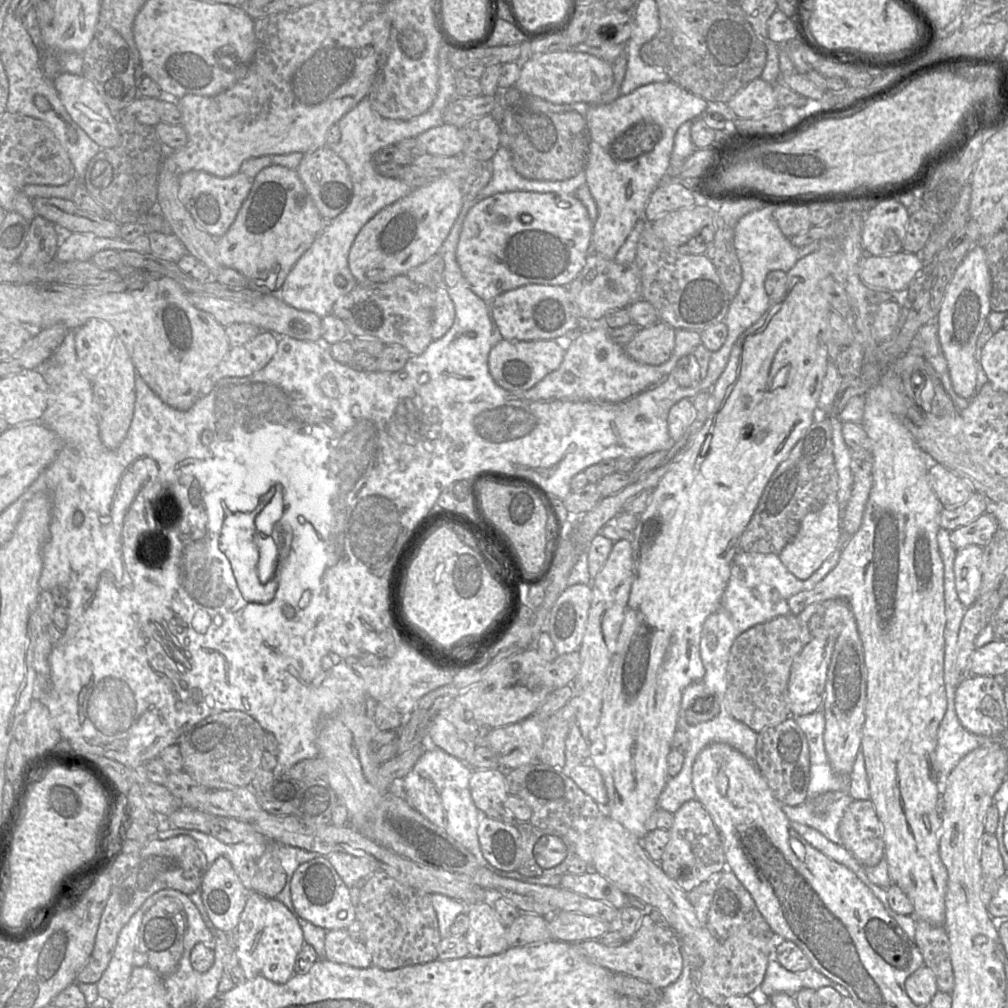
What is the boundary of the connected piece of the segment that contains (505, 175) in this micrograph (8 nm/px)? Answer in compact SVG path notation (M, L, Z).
M499 146L490 166L492 174L495 174L494 188L496 188L496 193L530 191L575 194L580 186L586 184L585 170L564 181L538 181L524 178L514 169L511 153L505 146Z

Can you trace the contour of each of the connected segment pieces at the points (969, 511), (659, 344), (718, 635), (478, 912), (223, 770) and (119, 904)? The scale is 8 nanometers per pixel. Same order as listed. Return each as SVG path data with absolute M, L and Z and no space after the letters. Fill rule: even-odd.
M974 492L965 503L944 507L940 514L939 525L951 532L972 523L987 510L986 497L979 492Z
M659 320L639 328L630 342L623 346L626 354L637 362L661 365L671 356L675 346L676 329Z
M737 551L731 563L731 574L720 608L709 615L702 626L700 657L705 668L705 675L701 680L689 684L683 690L677 719L678 729L685 731L682 725L683 722L687 722L686 711L697 699L712 698L711 701L719 704L720 711L728 707L727 667L730 650L736 638L755 625L788 614L790 612L789 598L801 591L813 589L836 567L840 556L841 552L836 551L808 579L801 580L788 571L777 554Z
M489 901L467 906L469 925L465 938L471 957L491 957L510 948L506 926Z
M221 711L190 726L177 744L183 759L183 771L207 789L232 789L248 786L265 751L265 730L241 711Z
M187 835L165 840L152 838L139 853L138 864L129 871L128 877L112 887L102 912L92 953L76 976L76 982L96 984L107 968L113 955L118 935L144 901L163 889L175 889L186 895L200 890L208 863L197 842Z

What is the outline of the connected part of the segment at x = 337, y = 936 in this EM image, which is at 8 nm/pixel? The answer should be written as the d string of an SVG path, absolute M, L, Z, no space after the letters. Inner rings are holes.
M346 929L326 932L324 958L353 968L368 968L372 965L365 944L353 941Z

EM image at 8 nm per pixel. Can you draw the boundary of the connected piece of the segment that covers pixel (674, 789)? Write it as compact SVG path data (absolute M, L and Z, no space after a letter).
M693 747L684 759L680 772L668 777L667 783L658 798L658 807L674 814L683 803L696 798L692 785L692 767L699 753L693 756Z

